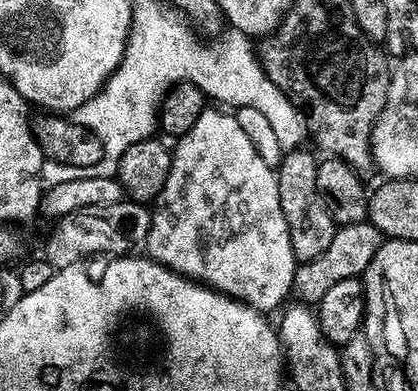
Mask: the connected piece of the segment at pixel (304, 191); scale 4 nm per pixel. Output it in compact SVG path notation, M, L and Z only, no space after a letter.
M304 148L286 152L275 169L279 183L279 207L283 207L283 219L287 219L291 235L291 251L298 263L323 255L323 251L331 247L331 239L339 228L331 219L315 183L318 158L305 152Z

